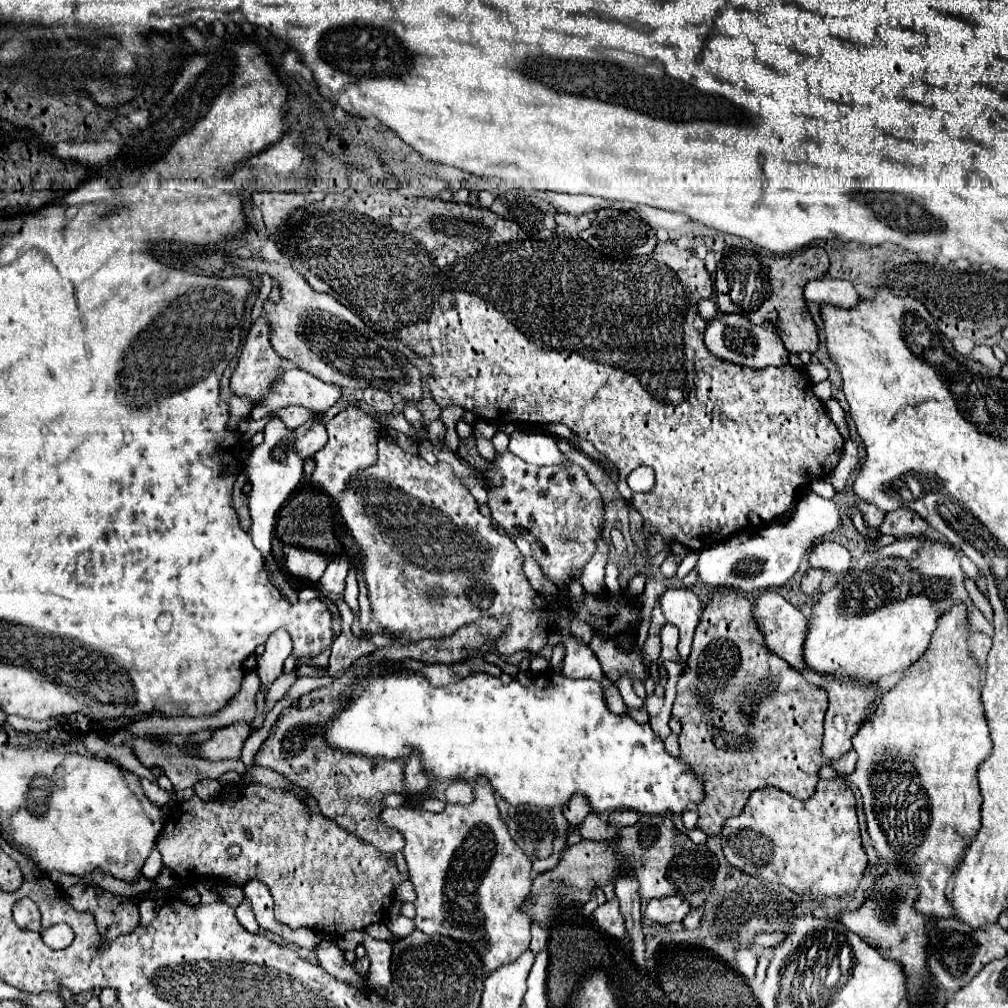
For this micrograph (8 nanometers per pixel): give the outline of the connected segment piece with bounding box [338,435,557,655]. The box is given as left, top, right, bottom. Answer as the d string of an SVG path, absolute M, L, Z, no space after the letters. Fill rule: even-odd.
M384 435L378 439L378 455L380 457L374 467L358 471L350 479L346 495L338 503L352 537L366 553L363 568L372 621L388 635L416 643L422 639L442 639L452 635L458 627L474 623L480 617L508 615L510 623L496 641L498 653L512 655L520 649L540 653L548 642L548 626L550 628L555 624L556 607L551 607L555 602L545 605L545 599L542 599L539 603L540 597L534 594L522 571L522 553L514 541L508 535L498 533L488 517L478 511L474 497L458 481L448 463L432 467L422 457L402 451L390 437ZM440 589L446 593L436 597L428 595L430 591Z

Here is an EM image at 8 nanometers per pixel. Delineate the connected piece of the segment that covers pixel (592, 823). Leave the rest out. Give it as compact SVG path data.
M588 815L586 821L578 827L580 835L584 839L594 839L594 841L604 841L604 839L614 839L614 835L618 833L610 823L606 823L602 817L598 815Z

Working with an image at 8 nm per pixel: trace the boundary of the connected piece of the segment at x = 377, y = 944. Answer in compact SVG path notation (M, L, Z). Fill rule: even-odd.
M358 931L358 933L348 933L348 935L342 935L338 939L338 945L344 947L344 949L352 949L356 945L364 945L366 947L366 953L370 957L370 969L368 969L368 975L366 975L366 985L374 991L380 991L380 989L388 989L390 985L390 955L392 955L392 947L390 943L384 943L384 941L376 941L372 939L370 935L366 935L364 931Z

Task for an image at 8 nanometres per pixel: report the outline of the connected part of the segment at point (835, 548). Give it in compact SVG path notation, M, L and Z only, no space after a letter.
M816 541L810 549L810 565L812 567L842 575L850 569L850 563L852 563L852 555L848 553L848 549L844 549L838 543L832 543L832 541L818 543Z

